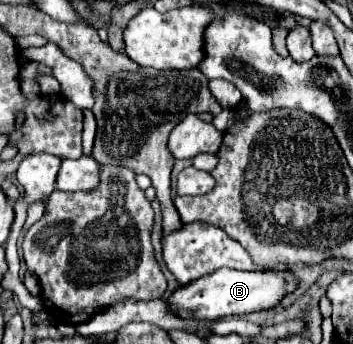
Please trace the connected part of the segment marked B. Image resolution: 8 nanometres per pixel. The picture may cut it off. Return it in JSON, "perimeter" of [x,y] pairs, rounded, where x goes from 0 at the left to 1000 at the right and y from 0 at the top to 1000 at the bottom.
{"perimeter":[[[623,782],[572,811],[544,817],[499,840],[476,881],[493,910],[527,922],[538,910],[550,927],[606,933],[618,922],[652,916],[708,916],[725,904],[776,898],[810,858],[833,852],[850,834],[850,811],[822,788],[669,788],[669,782]]]}

